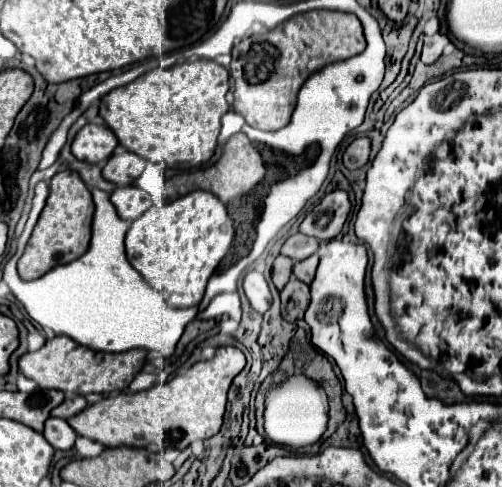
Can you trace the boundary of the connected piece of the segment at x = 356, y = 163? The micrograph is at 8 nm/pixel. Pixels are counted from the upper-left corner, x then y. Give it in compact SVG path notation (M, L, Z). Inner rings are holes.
M359 137L347 147L343 155L343 163L347 169L359 169L369 161L369 153L371 153L371 139Z

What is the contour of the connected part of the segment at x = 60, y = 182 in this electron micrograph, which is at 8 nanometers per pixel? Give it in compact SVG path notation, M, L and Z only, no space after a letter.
M61 171L51 179L51 191L47 205L33 229L33 235L25 247L25 253L21 255L17 263L19 277L25 281L37 279L45 275L49 269L57 265L65 265L77 257L81 257L91 241L91 221L93 221L95 205L91 191L83 183L77 171Z

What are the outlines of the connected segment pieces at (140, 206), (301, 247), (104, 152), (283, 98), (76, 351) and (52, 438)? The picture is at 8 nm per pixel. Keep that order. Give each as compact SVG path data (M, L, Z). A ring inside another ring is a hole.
M117 187L111 193L111 203L125 221L135 221L151 207L151 197L139 187Z
M295 233L295 235L291 235L291 237L283 243L281 253L283 253L283 255L289 255L289 257L295 259L295 261L301 261L301 259L313 255L313 253L319 249L319 245L321 245L319 239L307 237L307 235L303 235L303 233Z
M89 123L77 133L71 151L79 161L105 163L113 155L115 147L117 147L117 137L109 127Z
M337 11L301 13L263 35L245 37L233 47L233 61L231 61L231 75L235 77L233 109L245 117L247 125L253 125L263 131L277 131L291 121L291 113L297 103L297 93L301 85L309 79L309 75L323 69L325 65L355 57L365 47L367 43L361 21L353 13L337 13Z
M53 337L39 351L25 353L19 361L19 371L33 379L41 389L59 389L69 393L103 393L111 395L117 385L117 393L127 389L133 377L143 369L147 361L145 349L133 349L125 353L101 353L75 343L69 337Z
M49 417L45 421L43 435L55 449L63 449L63 451L71 449L77 439L77 433L73 431L73 427L65 419L57 419L57 417Z

